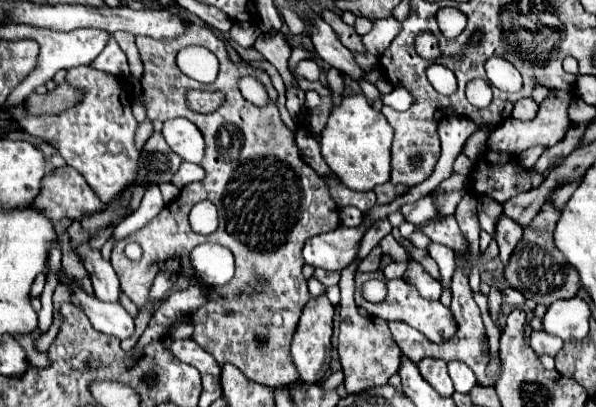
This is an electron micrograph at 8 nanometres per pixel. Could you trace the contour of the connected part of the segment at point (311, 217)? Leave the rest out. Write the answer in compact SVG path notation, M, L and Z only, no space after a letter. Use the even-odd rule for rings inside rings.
M188 23L186 33L176 39L152 39L138 35L136 45L144 63L142 89L148 119L166 121L172 117L184 117L192 121L204 135L206 155L200 161L200 167L206 175L202 181L188 183L180 191L178 199L164 207L142 229L116 243L110 261L120 279L120 287L136 303L136 307L142 307L150 285L160 271L170 269L178 273L184 265L190 265L190 259L182 258L189 257L196 241L216 241L228 247L236 259L234 281L206 291L208 301L196 309L194 315L190 315L194 323L194 341L220 365L230 363L242 369L250 381L273 380L276 387L279 384L296 385L300 375L290 359L290 341L300 313L310 299L306 277L302 275L302 247L310 237L334 231L340 225L338 209L330 199L328 187L298 153L294 135L284 125L274 103L278 93L274 87L268 87L268 73L254 67L234 65L228 57L226 45L216 39L208 27ZM188 45L208 47L218 57L220 73L214 83L198 83L178 69L176 55ZM244 75L254 75L264 81L270 95L268 105L256 107L242 97L238 91L238 77ZM188 87L224 91L226 103L214 111L214 115L198 115L186 107ZM200 199L208 199L218 207L220 225L210 235L194 233L188 223L190 209ZM130 241L136 241L144 251L138 261L130 261L124 255L124 247ZM246 265L254 265L256 273L262 271L268 275L268 287L258 295L246 291ZM256 337L262 337L264 345L258 347Z

